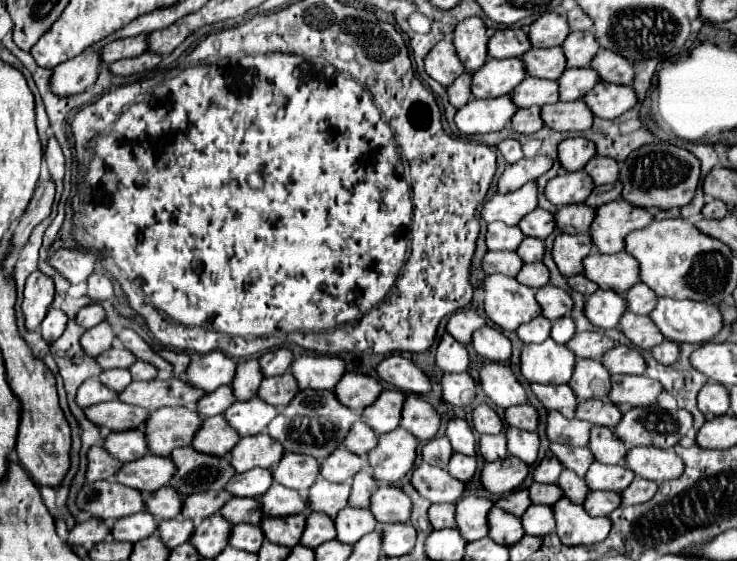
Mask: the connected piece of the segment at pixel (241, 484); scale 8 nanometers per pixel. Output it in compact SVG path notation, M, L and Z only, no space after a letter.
M252 469L240 475L234 475L226 483L226 491L234 497L258 497L272 485L272 471L270 469Z

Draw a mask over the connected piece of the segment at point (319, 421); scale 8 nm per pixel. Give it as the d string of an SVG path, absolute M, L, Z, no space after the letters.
M308 389L308 391L300 391L284 407L284 411L272 419L272 423L268 425L268 435L272 439L280 441L284 451L312 455L318 461L324 461L332 451L336 451L342 445L350 425L356 419L362 419L360 411L348 411L348 407L344 407L336 399L334 391L312 391L312 389Z

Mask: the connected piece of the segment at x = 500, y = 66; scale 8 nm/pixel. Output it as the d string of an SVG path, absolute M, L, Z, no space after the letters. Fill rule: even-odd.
M488 59L480 71L472 75L472 95L476 99L508 95L526 77L520 59Z

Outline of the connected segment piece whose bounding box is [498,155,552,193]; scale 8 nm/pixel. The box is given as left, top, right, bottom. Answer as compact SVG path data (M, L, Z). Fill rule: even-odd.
M536 155L532 159L520 159L514 165L508 165L498 179L498 193L510 193L522 185L536 181L552 167L552 159L546 155Z

